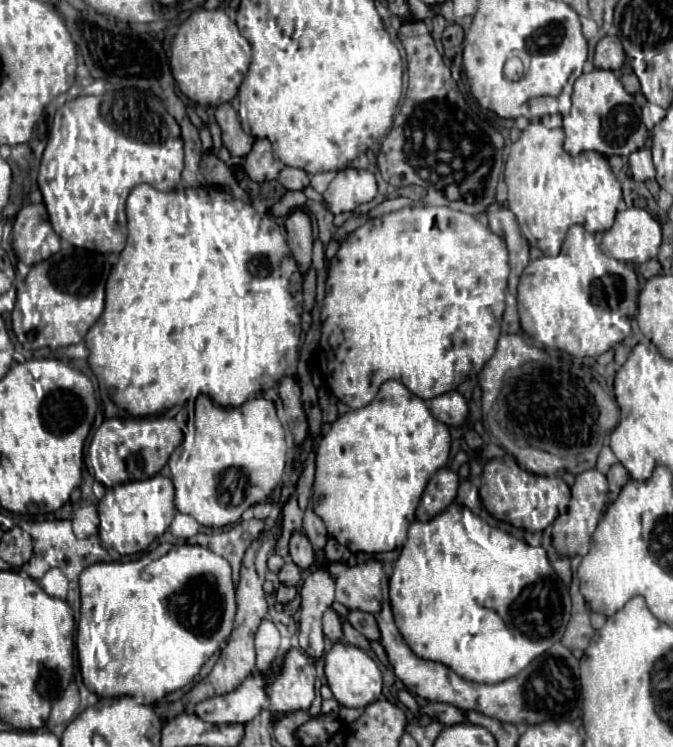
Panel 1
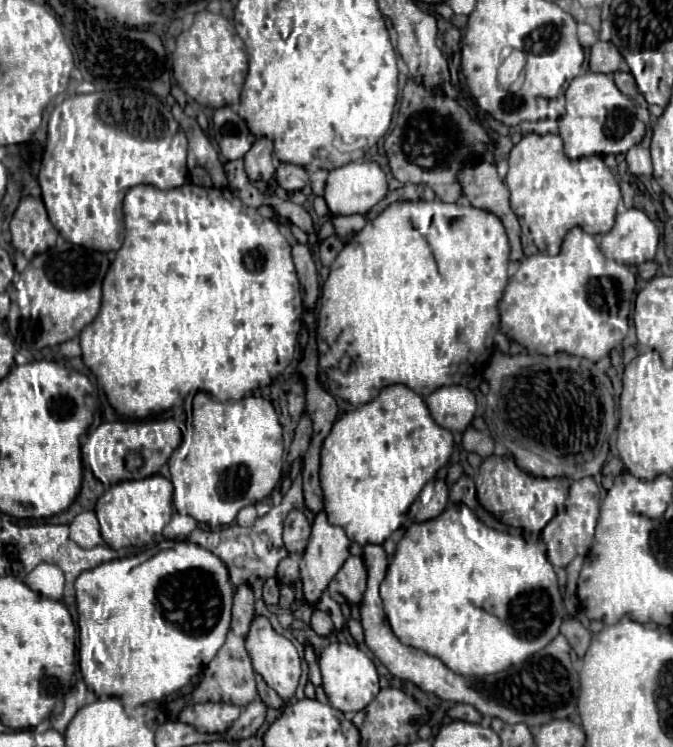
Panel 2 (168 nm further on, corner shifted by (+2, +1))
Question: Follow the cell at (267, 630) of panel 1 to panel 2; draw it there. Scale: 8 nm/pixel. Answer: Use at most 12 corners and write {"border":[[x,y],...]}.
{"border":[[257,674],[257,692],[267,708],[283,708],[285,702]]}

